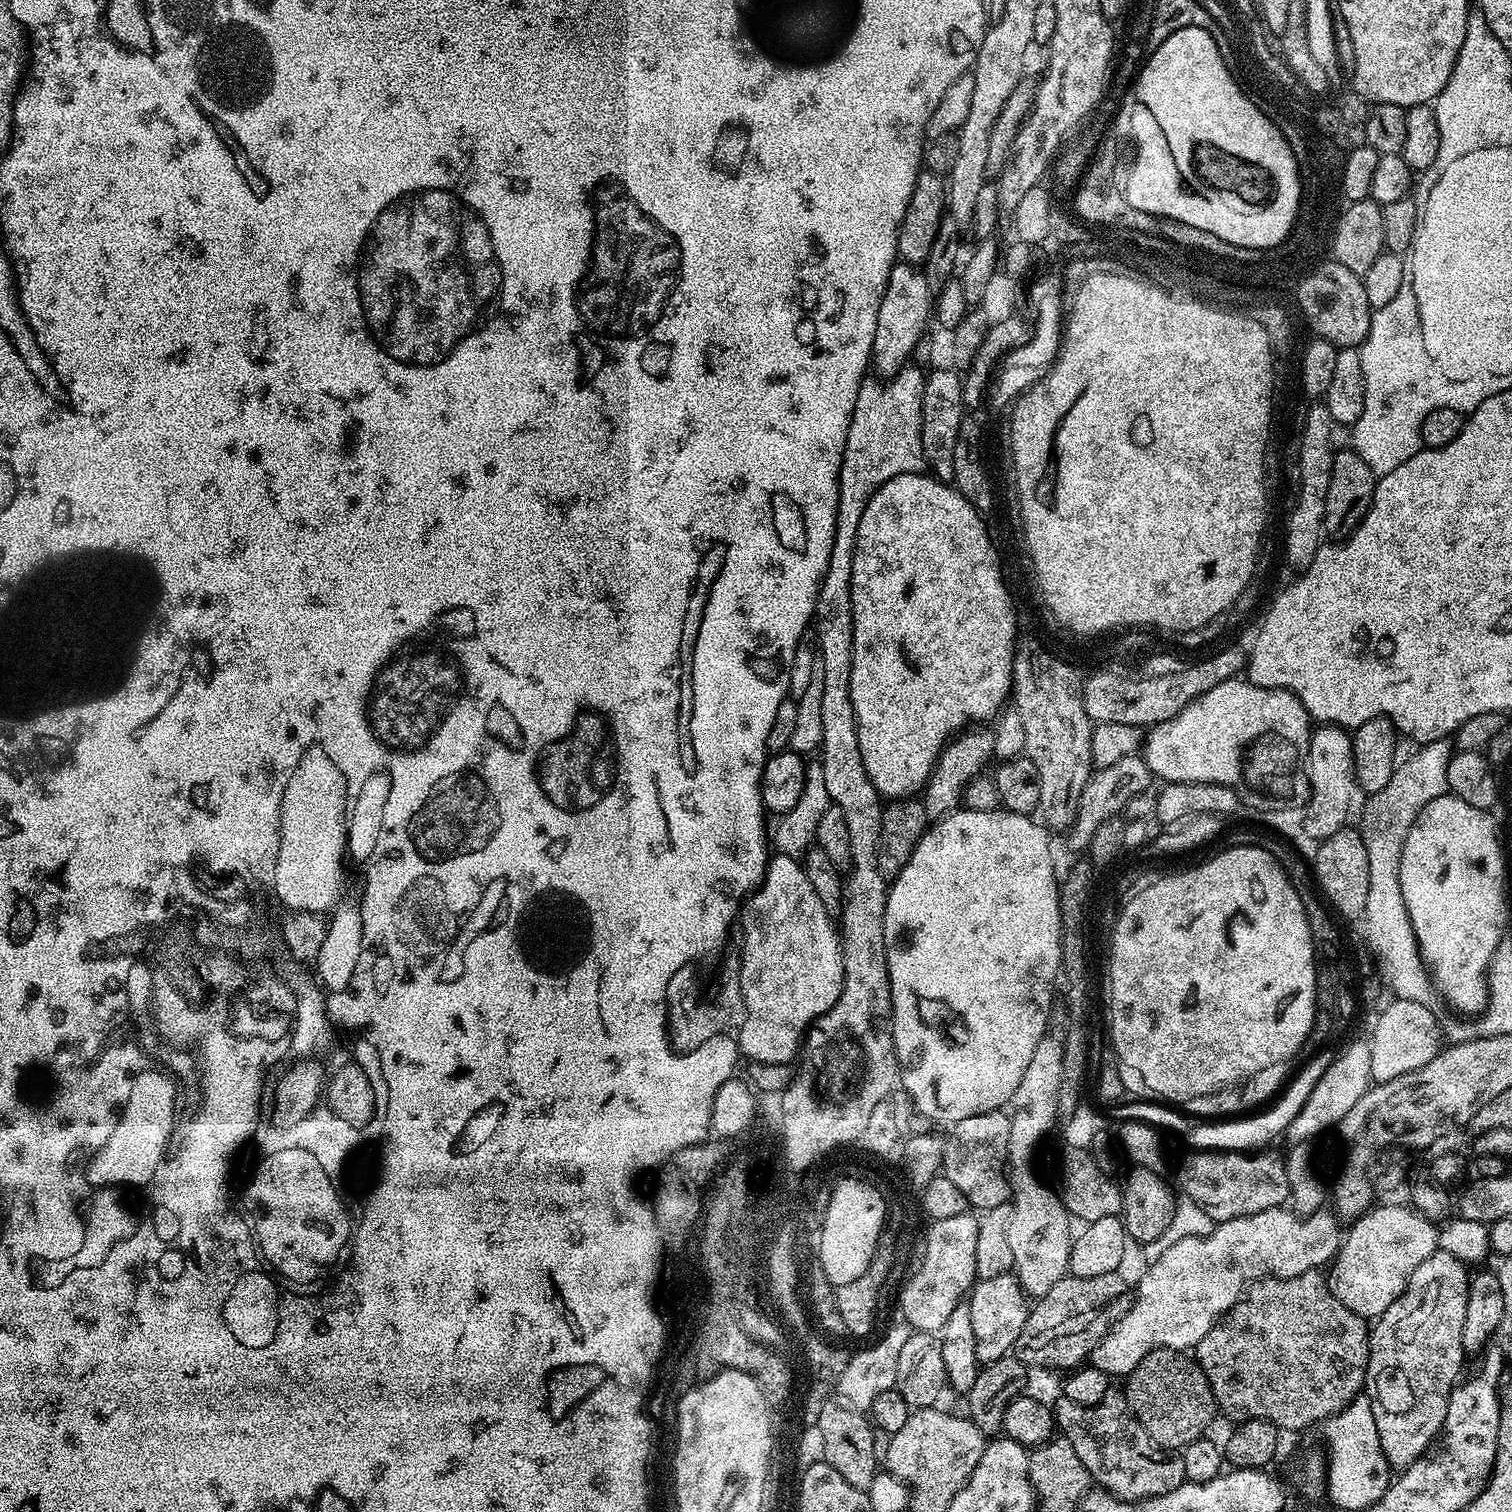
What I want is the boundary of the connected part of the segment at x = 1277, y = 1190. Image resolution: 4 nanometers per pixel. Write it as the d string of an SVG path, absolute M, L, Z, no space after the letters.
M1260 1150L1255 1154L1226 1151L1189 1151L1189 1156L1180 1164L1180 1188L1215 1222L1253 1216L1262 1210L1281 1207L1289 1199L1292 1182L1289 1169L1284 1169L1284 1160L1272 1150Z

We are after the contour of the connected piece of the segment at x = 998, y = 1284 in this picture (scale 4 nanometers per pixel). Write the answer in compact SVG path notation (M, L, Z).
M1012 1272L998 1274L998 1278L977 1280L975 1288L967 1301L970 1310L970 1326L972 1327L972 1343L976 1359L981 1365L994 1363L1015 1349L1018 1334L1022 1334L1022 1326L1026 1326L1029 1297L1021 1286L1019 1279Z

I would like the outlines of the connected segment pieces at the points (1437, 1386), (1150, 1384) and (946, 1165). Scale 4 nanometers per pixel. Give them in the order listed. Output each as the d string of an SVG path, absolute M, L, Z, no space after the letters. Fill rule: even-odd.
M1437 1250L1418 1266L1418 1270L1414 1270L1414 1274L1410 1274L1404 1293L1394 1302L1390 1302L1387 1310L1371 1325L1364 1388L1374 1410L1378 1442L1382 1446L1389 1469L1403 1470L1411 1466L1432 1445L1440 1432L1446 1418L1448 1399L1461 1375L1460 1363L1466 1359L1462 1342L1462 1322L1466 1322L1469 1291L1469 1269L1458 1258L1454 1258L1454 1254Z
M1169 1348L1151 1351L1125 1377L1123 1384L1122 1391L1131 1412L1151 1440L1165 1451L1182 1450L1190 1442L1201 1439L1218 1414L1216 1399L1208 1388L1204 1372L1185 1351Z
M1007 1111L983 1112L974 1114L974 1118L962 1118L962 1122L951 1125L943 1137L942 1175L962 1190L973 1209L987 1210L1013 1199L1006 1167L1009 1163L1010 1124L1011 1115Z

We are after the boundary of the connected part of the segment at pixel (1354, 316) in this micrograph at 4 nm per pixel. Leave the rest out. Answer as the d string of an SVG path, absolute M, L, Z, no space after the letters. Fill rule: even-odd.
M1339 264L1307 280L1300 289L1300 300L1311 316L1312 324L1319 329L1319 339L1328 340L1341 349L1357 347L1368 336L1374 309L1366 302L1366 286L1358 285L1356 278L1349 276Z

